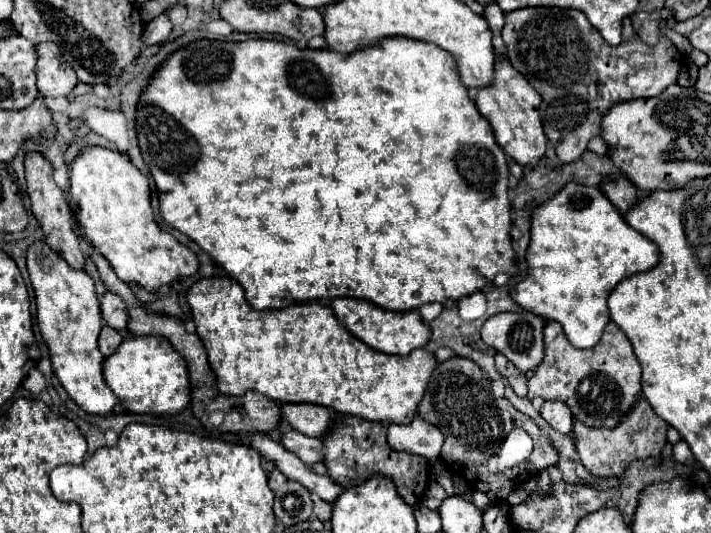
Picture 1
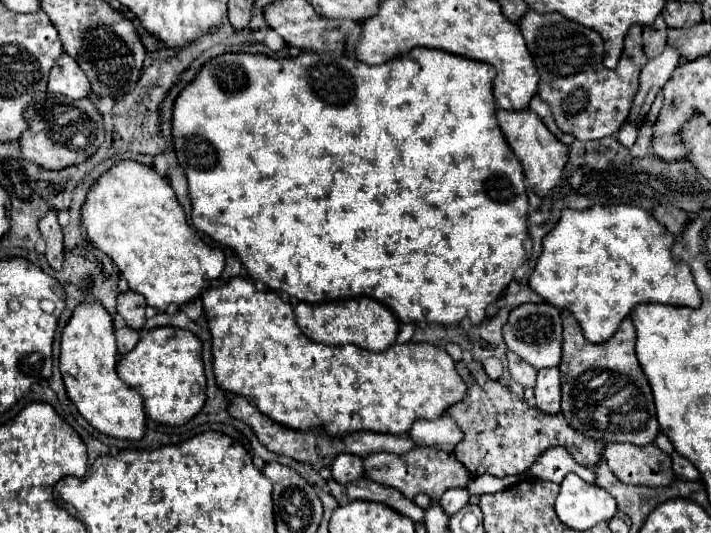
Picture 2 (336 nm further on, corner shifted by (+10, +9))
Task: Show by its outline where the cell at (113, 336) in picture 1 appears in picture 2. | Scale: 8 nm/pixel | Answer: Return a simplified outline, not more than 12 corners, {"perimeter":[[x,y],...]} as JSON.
{"perimeter":[[128,326],[116,328],[120,356],[136,346],[140,334]]}

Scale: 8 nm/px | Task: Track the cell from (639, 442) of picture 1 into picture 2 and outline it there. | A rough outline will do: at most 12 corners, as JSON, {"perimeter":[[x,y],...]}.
{"perimeter":[[606,444],[608,468],[626,484],[674,480],[656,444]]}

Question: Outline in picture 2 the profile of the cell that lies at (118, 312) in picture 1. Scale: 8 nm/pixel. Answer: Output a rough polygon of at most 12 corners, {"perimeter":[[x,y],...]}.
{"perimeter":[[136,292],[118,296],[118,314],[126,326],[140,330],[146,320],[146,300]]}

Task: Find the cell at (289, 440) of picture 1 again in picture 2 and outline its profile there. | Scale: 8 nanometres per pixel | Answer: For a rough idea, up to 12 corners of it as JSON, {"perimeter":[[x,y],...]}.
{"perimeter":[[336,454],[328,468],[340,484],[362,476],[360,456]]}

